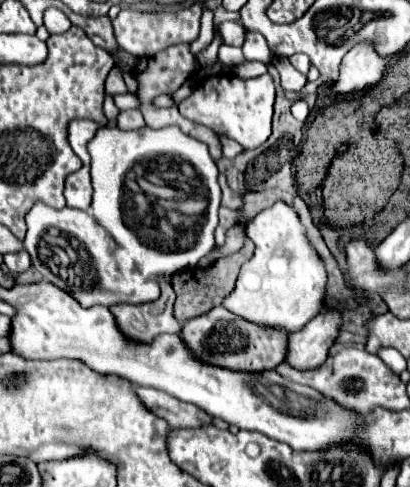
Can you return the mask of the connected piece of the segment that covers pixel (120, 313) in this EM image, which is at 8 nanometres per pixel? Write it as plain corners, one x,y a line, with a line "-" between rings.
163,279
161,283
161,297
153,303
145,305
115,305
113,315
117,323
129,337
137,337
137,341
153,341
153,337
161,333
179,333
181,323
173,315
175,293
173,287
167,285

